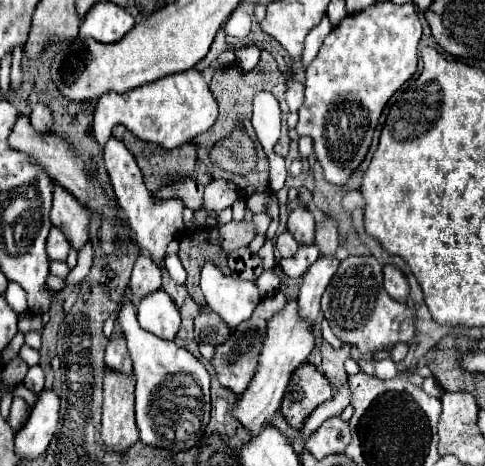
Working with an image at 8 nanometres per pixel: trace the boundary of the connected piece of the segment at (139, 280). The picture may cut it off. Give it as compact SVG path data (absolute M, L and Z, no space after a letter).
M140 254L134 270L132 270L132 278L130 278L130 292L132 296L138 300L154 290L160 290L162 282L160 282L160 268L154 264L154 260L150 256Z

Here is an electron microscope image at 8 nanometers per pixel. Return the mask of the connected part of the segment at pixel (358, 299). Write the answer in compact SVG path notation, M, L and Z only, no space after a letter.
M348 256L340 262L326 292L322 294L322 314L344 344L354 346L362 356L374 356L376 352L392 350L398 342L410 342L414 338L414 314L404 304L408 298L410 286L396 266L384 266L382 286L382 266L374 256Z

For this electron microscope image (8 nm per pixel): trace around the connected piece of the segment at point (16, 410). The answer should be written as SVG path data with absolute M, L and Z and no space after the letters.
M14 398L6 422L10 424L10 428L12 428L14 432L18 432L18 430L24 426L24 422L26 422L26 402L24 402L22 398Z

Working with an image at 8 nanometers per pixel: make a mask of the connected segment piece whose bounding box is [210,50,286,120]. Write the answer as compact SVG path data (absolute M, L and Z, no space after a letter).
M262 50L262 58L260 58L260 62L258 62L258 66L254 70L244 72L238 66L218 68L214 78L212 78L212 84L210 84L210 92L216 96L216 102L220 106L220 116L222 116L220 120L226 120L234 112L236 114L250 114L250 110L252 110L252 96L256 96L262 90L272 92L278 100L284 100L284 94L286 94L286 78L282 76L274 56L268 54L266 50Z

